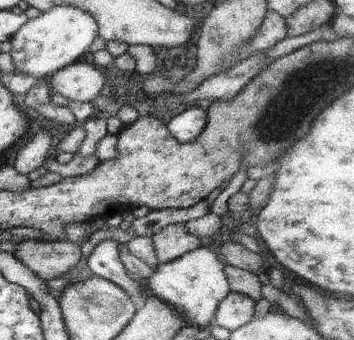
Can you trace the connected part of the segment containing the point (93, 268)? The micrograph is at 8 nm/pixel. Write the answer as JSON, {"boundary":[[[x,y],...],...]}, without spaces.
{"boundary":[[[112,238],[100,240],[86,259],[86,266],[94,277],[113,282],[116,286],[124,289],[128,296],[140,296],[142,295],[142,288],[138,284],[138,280],[126,276],[128,272],[119,260],[118,244]]]}

